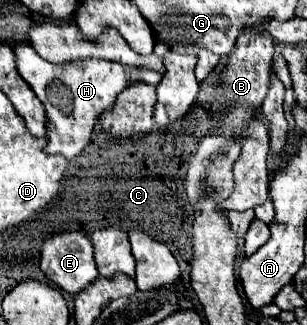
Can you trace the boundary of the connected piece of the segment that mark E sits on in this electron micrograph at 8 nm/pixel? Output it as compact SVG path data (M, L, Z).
M66 232L66 234L58 234L50 240L46 240L44 246L42 246L40 270L46 274L46 278L52 284L62 288L64 292L74 294L74 296L80 294L84 288L88 288L92 284L92 280L98 278L92 242L82 232Z

